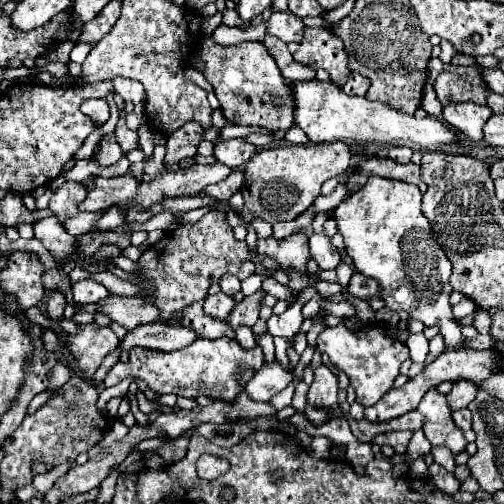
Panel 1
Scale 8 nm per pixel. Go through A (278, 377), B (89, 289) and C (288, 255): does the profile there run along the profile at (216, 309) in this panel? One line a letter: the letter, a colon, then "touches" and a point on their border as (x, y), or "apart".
A: apart
B: apart
C: apart

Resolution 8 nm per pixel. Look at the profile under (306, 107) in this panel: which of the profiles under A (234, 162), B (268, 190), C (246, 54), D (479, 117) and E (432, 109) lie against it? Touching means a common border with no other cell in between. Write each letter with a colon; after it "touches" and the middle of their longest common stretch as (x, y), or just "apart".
A: apart
B: touches (328, 142)
C: touches (293, 102)
D: touches (450, 126)
E: touches (435, 117)

